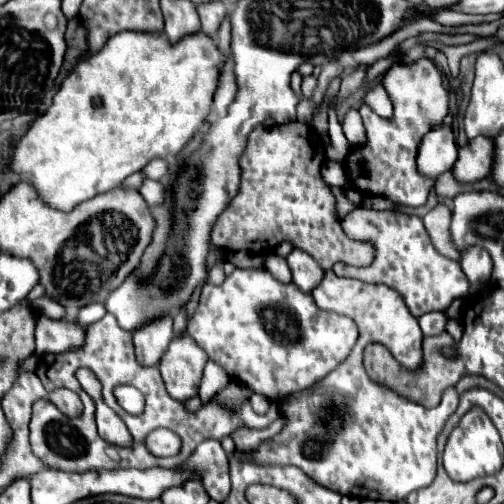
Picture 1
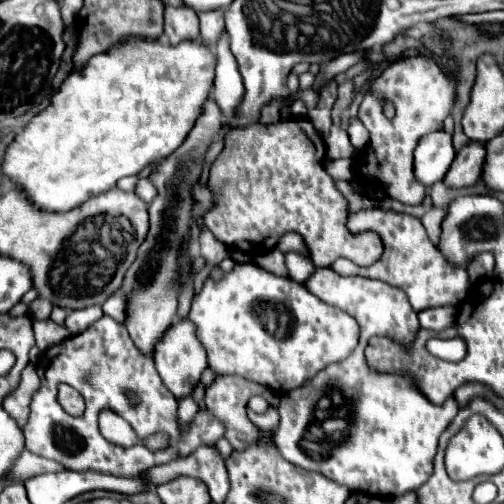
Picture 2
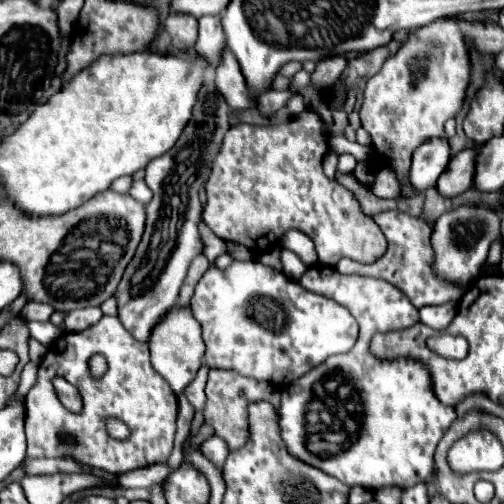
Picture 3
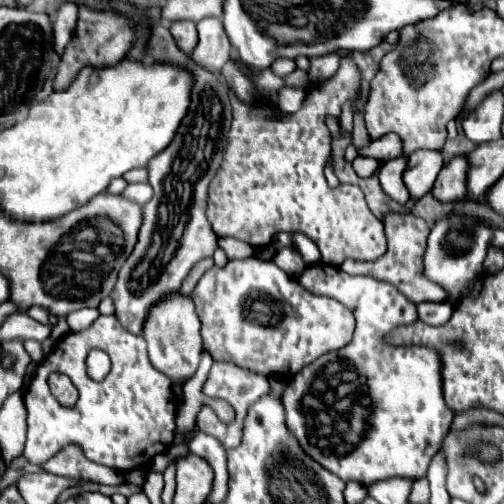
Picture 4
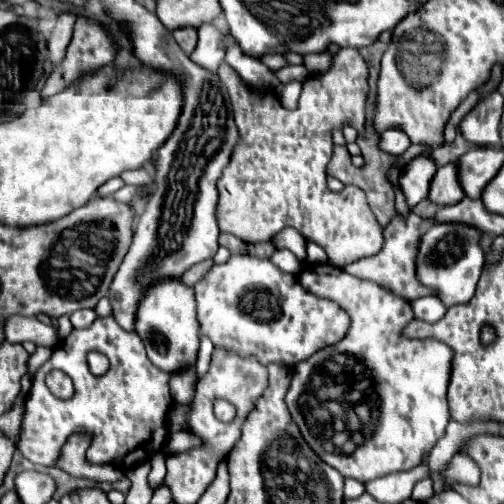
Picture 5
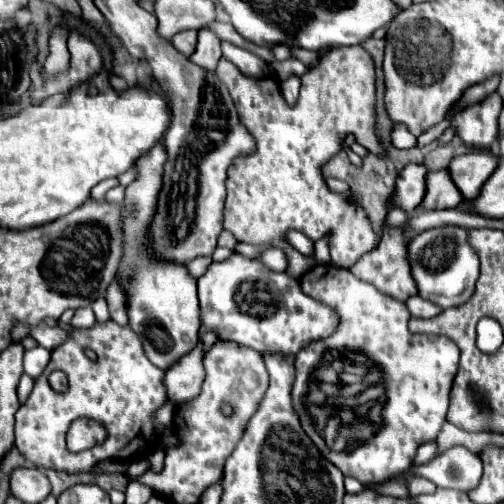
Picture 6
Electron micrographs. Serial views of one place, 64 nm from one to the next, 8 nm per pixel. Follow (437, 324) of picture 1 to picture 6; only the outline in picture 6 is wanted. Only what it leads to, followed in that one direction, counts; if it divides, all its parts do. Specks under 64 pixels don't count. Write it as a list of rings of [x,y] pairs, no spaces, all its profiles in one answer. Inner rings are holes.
[[[412,296],[406,306],[410,308],[410,314],[412,316],[418,316],[418,318],[430,318],[430,316],[436,316],[440,312],[440,308],[436,308],[434,304],[422,300],[420,296]]]

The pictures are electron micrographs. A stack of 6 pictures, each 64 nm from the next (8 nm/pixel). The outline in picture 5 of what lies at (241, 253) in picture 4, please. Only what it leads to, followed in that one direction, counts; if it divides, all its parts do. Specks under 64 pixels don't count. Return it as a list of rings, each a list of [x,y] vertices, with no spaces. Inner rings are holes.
[[[220,234],[220,246],[226,246],[230,250],[230,254],[244,254],[246,252],[246,244],[232,234]]]

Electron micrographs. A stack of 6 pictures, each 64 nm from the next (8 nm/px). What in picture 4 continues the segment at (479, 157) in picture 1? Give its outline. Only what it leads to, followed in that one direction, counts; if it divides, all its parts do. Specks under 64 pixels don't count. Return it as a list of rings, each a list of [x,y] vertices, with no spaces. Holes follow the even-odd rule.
[[[458,156],[444,164],[440,170],[434,186],[432,186],[432,196],[440,202],[458,202],[466,196],[466,170],[468,162],[464,156]]]

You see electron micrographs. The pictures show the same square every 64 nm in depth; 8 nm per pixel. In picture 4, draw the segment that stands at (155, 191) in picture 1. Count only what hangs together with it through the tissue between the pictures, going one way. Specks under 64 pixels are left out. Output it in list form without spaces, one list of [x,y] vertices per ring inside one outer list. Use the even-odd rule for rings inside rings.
[[[128,184],[126,190],[122,192],[122,196],[126,200],[138,202],[138,204],[146,204],[152,198],[152,186],[150,184]]]

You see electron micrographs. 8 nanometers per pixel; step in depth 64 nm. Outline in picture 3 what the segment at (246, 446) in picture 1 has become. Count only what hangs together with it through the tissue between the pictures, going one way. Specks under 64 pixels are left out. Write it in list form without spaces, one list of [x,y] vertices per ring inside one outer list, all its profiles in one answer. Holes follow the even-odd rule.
[[[210,370],[208,384],[206,384],[206,408],[204,408],[204,424],[208,424],[226,444],[228,448],[240,448],[246,442],[248,436],[248,404],[256,400],[268,400],[274,406],[280,404],[280,392],[274,386],[268,386],[262,380],[252,380],[246,376],[240,376],[238,372],[230,370]]]

